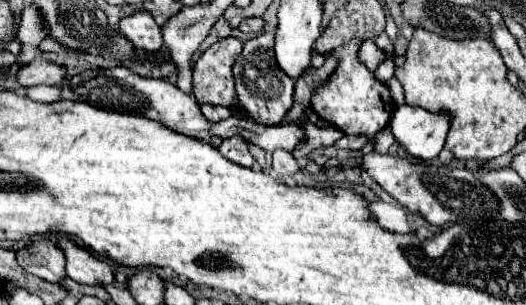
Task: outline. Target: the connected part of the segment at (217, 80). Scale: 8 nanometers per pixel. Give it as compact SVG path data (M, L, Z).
M228 36L212 44L194 64L194 98L200 104L226 106L240 112L240 118L246 118L246 110L236 104L234 76L232 66L238 54L242 52L244 42Z

